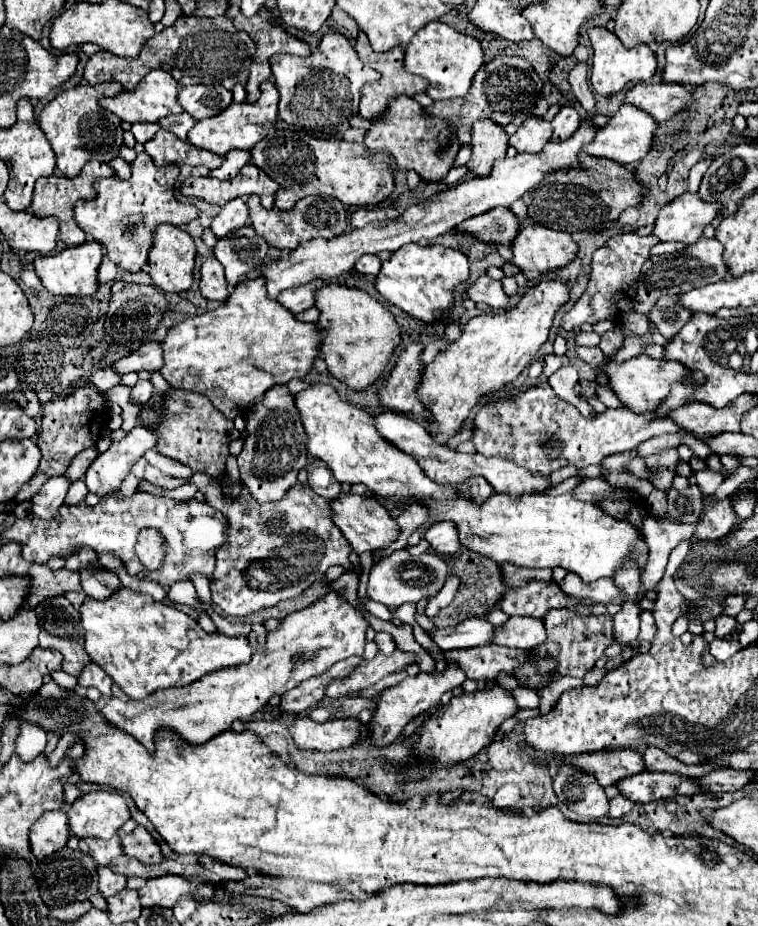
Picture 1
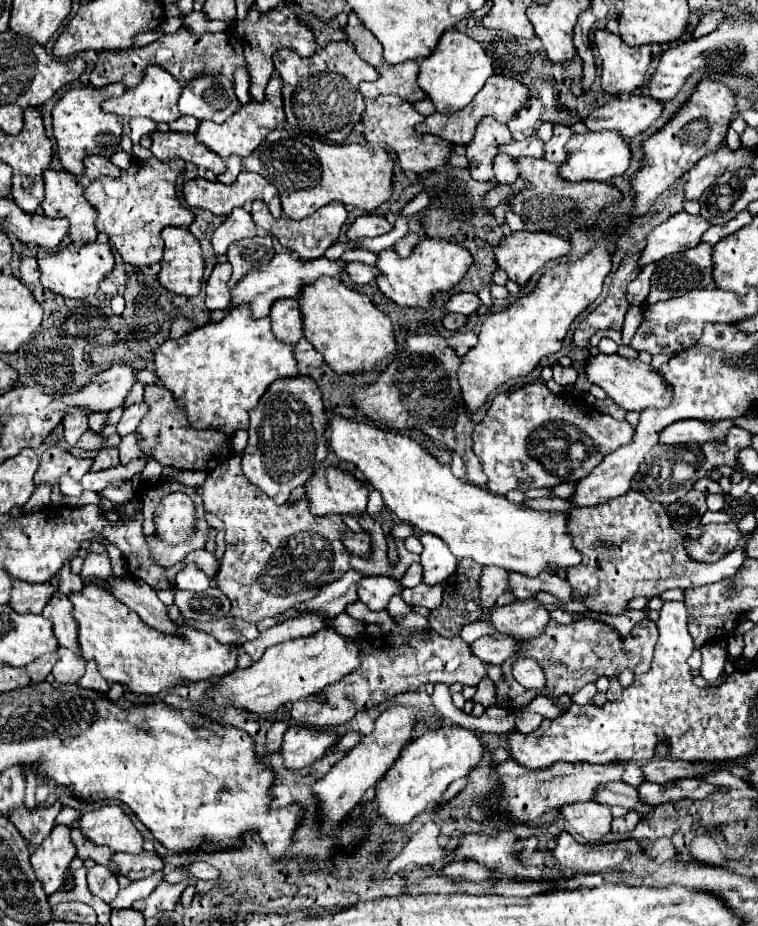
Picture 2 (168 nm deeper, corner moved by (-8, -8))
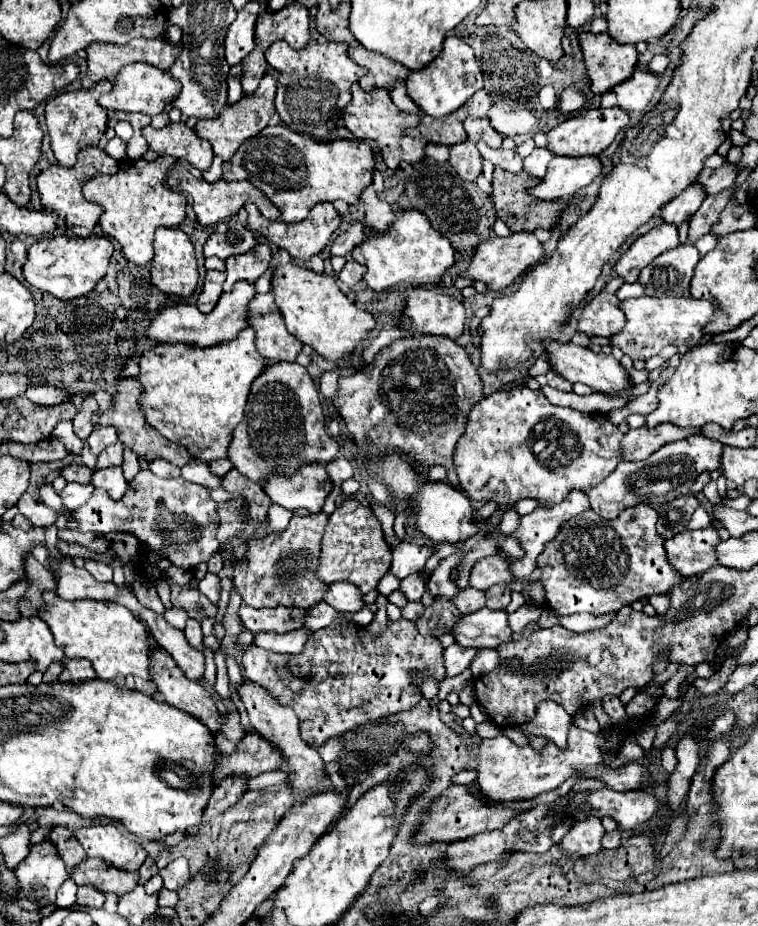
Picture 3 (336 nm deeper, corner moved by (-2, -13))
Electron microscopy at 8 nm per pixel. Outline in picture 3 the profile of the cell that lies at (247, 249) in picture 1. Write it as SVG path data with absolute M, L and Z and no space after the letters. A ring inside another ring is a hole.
M257 244L255 248L251 248L245 254L229 256L225 260L225 264L227 264L227 280L223 284L223 290L229 292L231 284L235 284L237 280L255 282L267 270L269 260L271 260L269 244Z

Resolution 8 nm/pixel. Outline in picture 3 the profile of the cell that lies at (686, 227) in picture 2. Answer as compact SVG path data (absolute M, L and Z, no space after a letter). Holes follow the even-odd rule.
M663 222L661 226L655 226L647 234L639 236L631 244L631 248L619 258L619 262L613 266L613 272L625 278L625 282L637 282L639 272L645 266L649 266L663 252L673 250L677 246L681 246L677 226Z

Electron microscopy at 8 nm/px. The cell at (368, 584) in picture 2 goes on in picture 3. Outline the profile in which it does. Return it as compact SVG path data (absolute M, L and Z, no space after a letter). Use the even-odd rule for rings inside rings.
M333 582L329 586L329 592L325 594L325 602L337 608L339 612L351 612L351 614L365 608L361 590L349 582Z

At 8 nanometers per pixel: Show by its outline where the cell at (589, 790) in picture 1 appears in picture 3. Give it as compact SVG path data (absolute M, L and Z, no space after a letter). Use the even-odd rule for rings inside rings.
M589 816L581 822L577 822L561 840L561 850L573 858L579 856L591 856L601 850L601 838L605 834L605 828L601 824L601 818Z

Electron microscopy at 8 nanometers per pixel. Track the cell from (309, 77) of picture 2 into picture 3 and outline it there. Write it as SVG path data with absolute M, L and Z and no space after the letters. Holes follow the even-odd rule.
M275 42L267 48L265 58L271 68L279 72L279 84L277 84L277 96L275 96L275 108L281 116L283 124L297 134L313 136L315 140L327 140L331 132L339 126L339 120L343 116L343 110L351 102L351 84L357 82L361 76L367 74L363 66L353 62L353 58L347 54L349 46L339 42L325 42L325 44L309 44L303 50L291 50L285 42Z

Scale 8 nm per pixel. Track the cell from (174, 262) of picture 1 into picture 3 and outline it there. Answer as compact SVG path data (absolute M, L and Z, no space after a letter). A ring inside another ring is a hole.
M157 228L155 232L155 258L151 262L151 282L163 294L175 294L179 298L189 298L197 288L197 260L195 250L185 232L179 228Z

